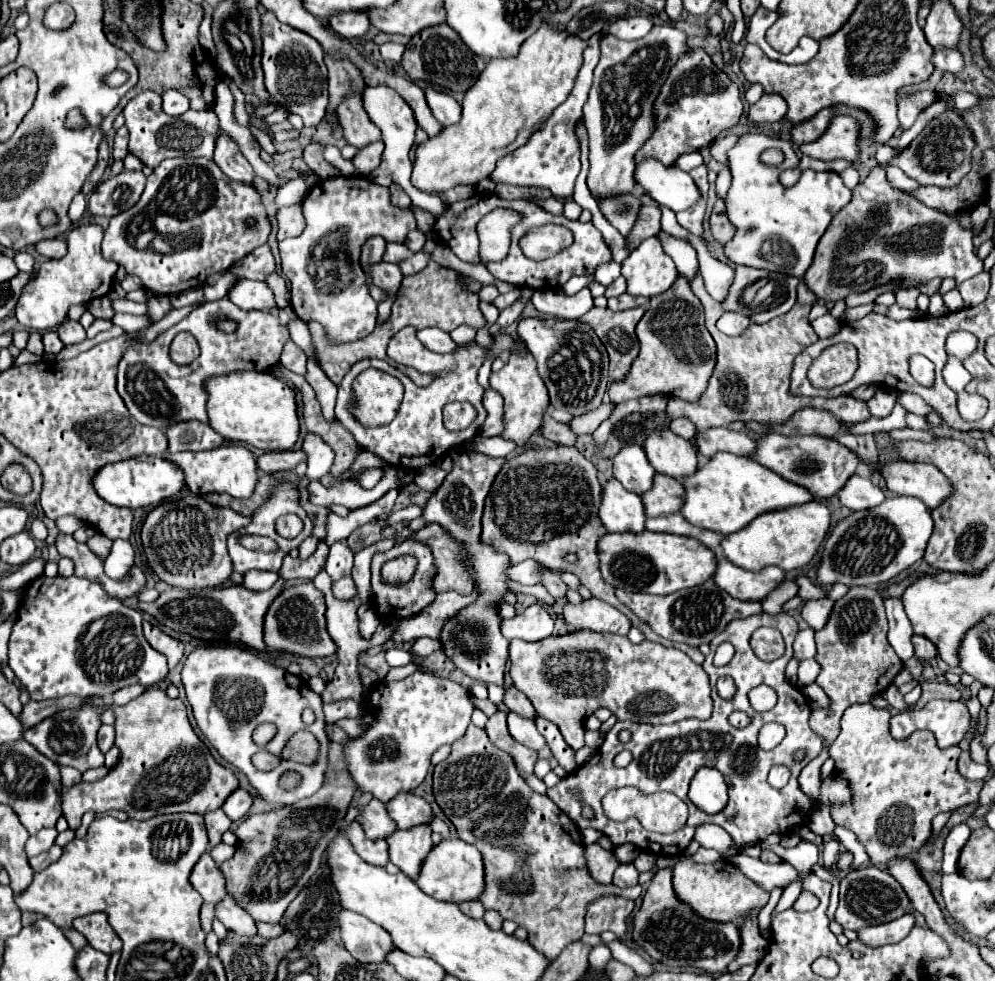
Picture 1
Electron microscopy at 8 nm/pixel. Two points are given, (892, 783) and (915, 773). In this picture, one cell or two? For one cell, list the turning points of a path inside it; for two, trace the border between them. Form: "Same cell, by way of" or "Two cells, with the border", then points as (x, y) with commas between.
Same cell, by way of (909, 785)

